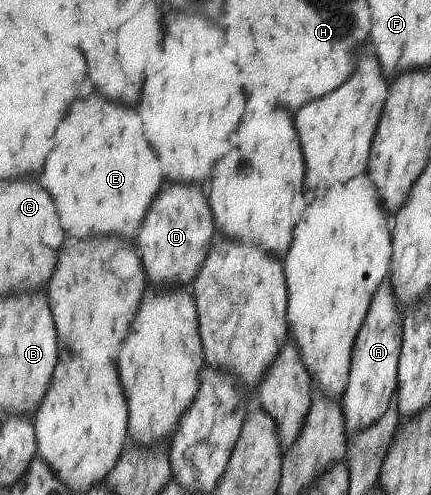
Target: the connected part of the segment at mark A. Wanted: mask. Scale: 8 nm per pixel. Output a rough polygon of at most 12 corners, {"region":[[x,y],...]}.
{"region":[[384,278],[343,396],[346,438],[374,426],[399,386],[404,317]]}

